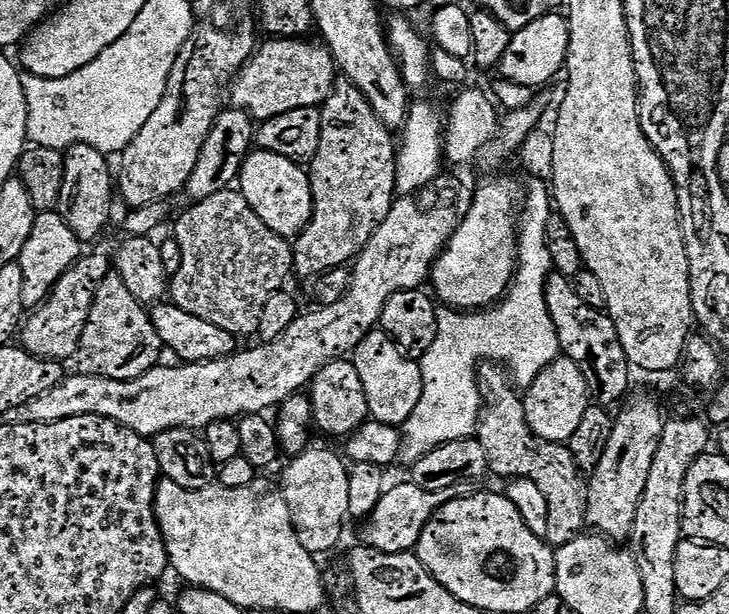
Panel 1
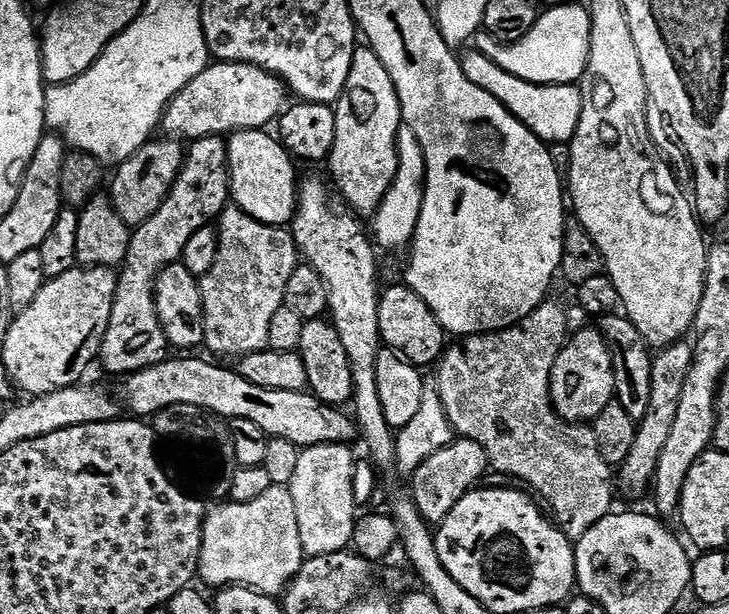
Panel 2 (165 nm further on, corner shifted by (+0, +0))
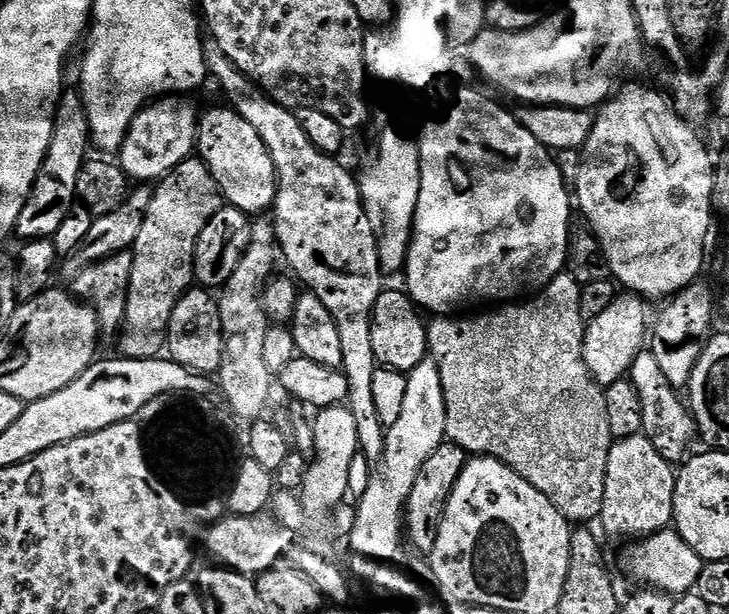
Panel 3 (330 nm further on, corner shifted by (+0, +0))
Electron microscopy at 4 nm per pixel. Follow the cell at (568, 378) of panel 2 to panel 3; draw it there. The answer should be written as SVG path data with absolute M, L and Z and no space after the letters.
M620 294L604 313L598 314L598 318L587 321L584 330L584 361L593 379L601 386L625 379L631 373L632 363L636 361L638 354L645 351L646 337L650 332L650 316L648 320L644 304L645 301L635 294Z

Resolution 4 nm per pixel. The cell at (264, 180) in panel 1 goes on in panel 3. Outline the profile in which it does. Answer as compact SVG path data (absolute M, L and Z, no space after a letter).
M231 107L212 108L208 113L201 115L196 130L196 148L199 159L204 161L205 166L210 170L214 182L220 188L220 195L231 207L242 210L249 214L264 212L273 207L276 202L276 171L272 156L266 150L262 138L258 138L258 130L246 122Z

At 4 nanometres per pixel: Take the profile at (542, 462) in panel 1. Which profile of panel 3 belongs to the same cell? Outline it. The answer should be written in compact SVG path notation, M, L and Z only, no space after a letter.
M568 274L563 278L554 278L544 287L543 292L525 299L523 302L512 302L500 306L497 312L484 312L481 316L472 316L469 320L460 318L436 318L428 324L428 350L431 359L438 366L442 378L442 394L446 398L446 437L473 457L492 456L498 462L510 466L534 490L542 490L550 502L573 525L584 526L595 521L602 510L602 498L606 494L606 466L613 446L610 434L610 417L606 415L606 391L593 379L584 361L584 330L586 322L582 318L582 285L575 275Z

